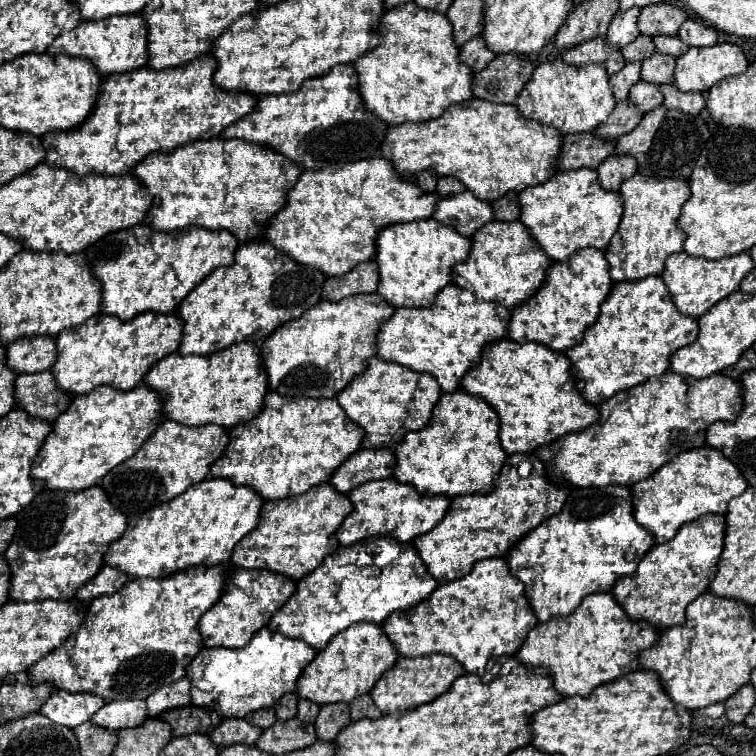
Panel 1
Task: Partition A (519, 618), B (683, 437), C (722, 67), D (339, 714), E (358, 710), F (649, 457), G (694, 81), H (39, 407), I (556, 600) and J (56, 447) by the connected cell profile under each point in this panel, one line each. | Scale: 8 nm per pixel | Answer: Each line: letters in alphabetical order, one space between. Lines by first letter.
A
B F
C G
D
E
H
I
J

